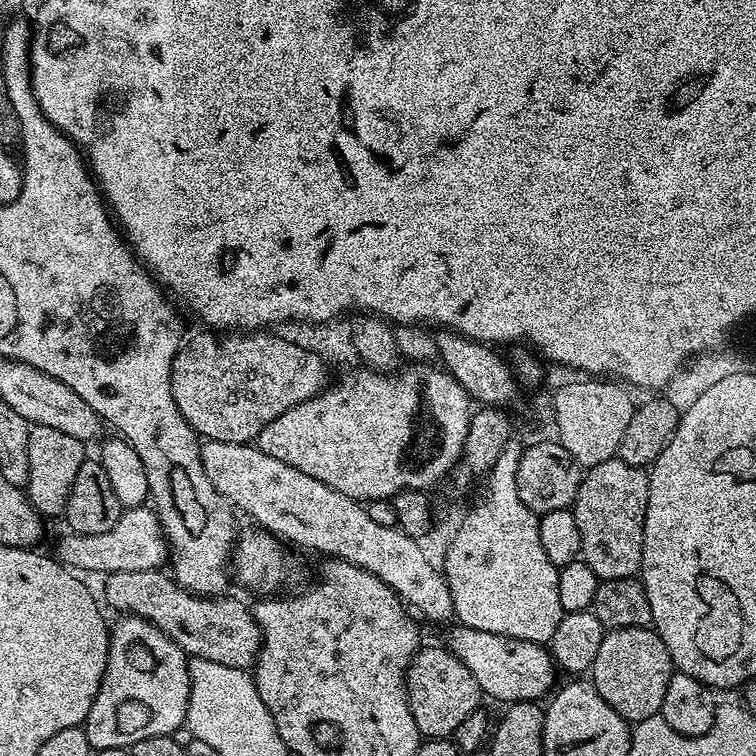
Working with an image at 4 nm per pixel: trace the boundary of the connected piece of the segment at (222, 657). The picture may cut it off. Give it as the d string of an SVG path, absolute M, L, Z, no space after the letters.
M151 568L150 570L122 570L121 572L107 573L104 584L105 605L117 608L117 613L130 616L141 616L150 621L158 630L162 630L178 645L189 657L206 658L210 662L222 662L222 666L251 669L260 655L262 633L260 624L252 616L252 609L240 600L231 600L231 595L223 596L195 596L186 591L182 585L167 571Z

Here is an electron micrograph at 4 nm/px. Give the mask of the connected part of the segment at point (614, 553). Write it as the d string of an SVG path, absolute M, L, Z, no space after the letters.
M618 458L594 465L583 473L571 511L582 534L580 555L601 580L635 577L642 562L644 519L648 505L648 472Z

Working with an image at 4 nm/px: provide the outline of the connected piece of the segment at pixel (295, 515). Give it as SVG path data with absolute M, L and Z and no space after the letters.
M204 440L200 445L202 470L206 470L206 478L214 482L214 490L230 501L232 507L256 519L255 523L286 541L289 545L297 544L300 548L309 548L312 552L321 552L324 558L345 560L354 566L364 568L370 574L382 578L400 595L409 609L421 612L434 623L440 624L443 620L453 619L453 608L450 586L447 578L439 567L432 565L430 557L424 553L424 544L410 538L402 529L391 523L379 524L365 505L359 500L346 498L346 494L338 494L326 482L318 482L318 478L310 478L310 474L302 474L294 466L286 466L286 462L278 462L278 458L270 458L270 454L257 448L255 443L235 444L234 442L218 442Z

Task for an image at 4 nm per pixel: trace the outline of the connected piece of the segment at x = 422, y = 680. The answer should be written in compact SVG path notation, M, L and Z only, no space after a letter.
M424 646L412 657L408 669L408 705L421 737L451 737L462 721L478 711L480 700L482 693L478 682L474 682L474 674L470 674L470 670L466 670L462 661L447 647Z

